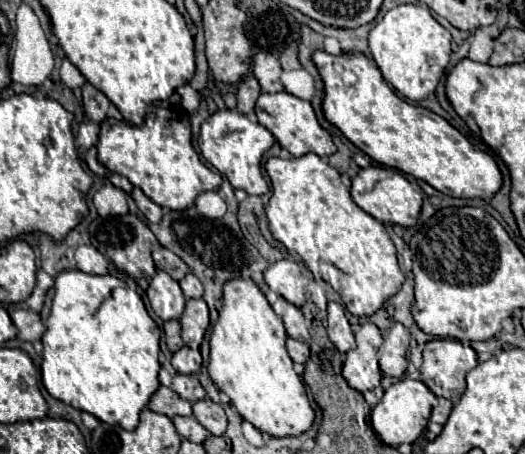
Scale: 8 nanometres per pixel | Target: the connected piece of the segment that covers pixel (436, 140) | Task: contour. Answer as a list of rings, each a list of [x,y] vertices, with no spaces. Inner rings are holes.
[[[316,51],[312,61],[324,79],[326,95],[322,107],[326,119],[374,161],[422,179],[448,197],[490,201],[502,187],[502,173],[492,155],[474,149],[444,117],[400,99],[388,87],[372,59],[362,53],[330,55],[326,51]],[[344,71],[356,75],[356,81],[346,83]]]

